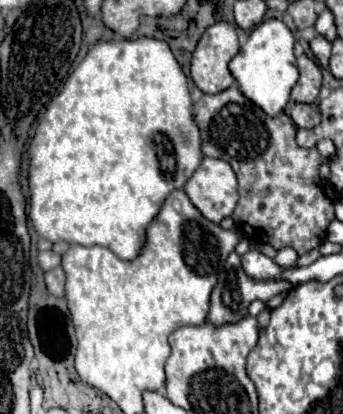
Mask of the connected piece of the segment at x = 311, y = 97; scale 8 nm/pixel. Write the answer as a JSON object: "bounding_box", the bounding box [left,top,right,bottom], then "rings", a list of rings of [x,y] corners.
{"bounding_box":[292,56,322,104],"rings":[[[298,56],[298,70],[300,70],[300,80],[292,88],[292,100],[302,102],[302,104],[312,104],[318,98],[320,86],[322,86],[322,74],[320,68],[316,66],[314,60],[308,56]]]}

